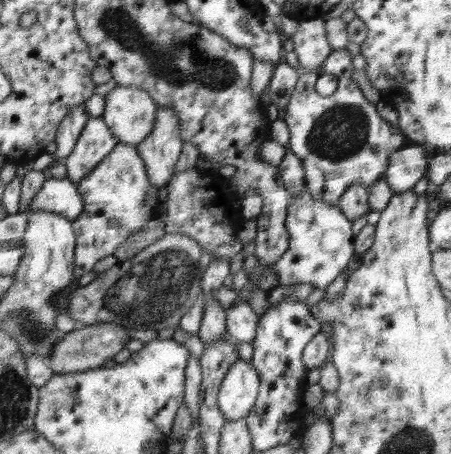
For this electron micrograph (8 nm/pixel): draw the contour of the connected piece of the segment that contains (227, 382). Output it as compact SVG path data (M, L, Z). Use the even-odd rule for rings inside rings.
M238 359L222 379L217 405L227 422L248 417L257 402L259 374L253 363Z

